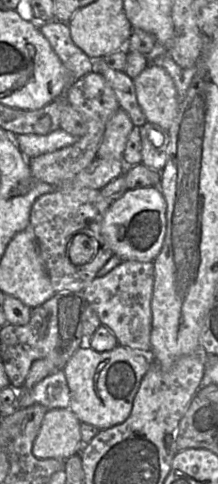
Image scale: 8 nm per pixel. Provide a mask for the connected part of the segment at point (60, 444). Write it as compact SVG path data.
M69 408L47 411L34 442L33 454L39 459L67 460L80 453L81 422Z

